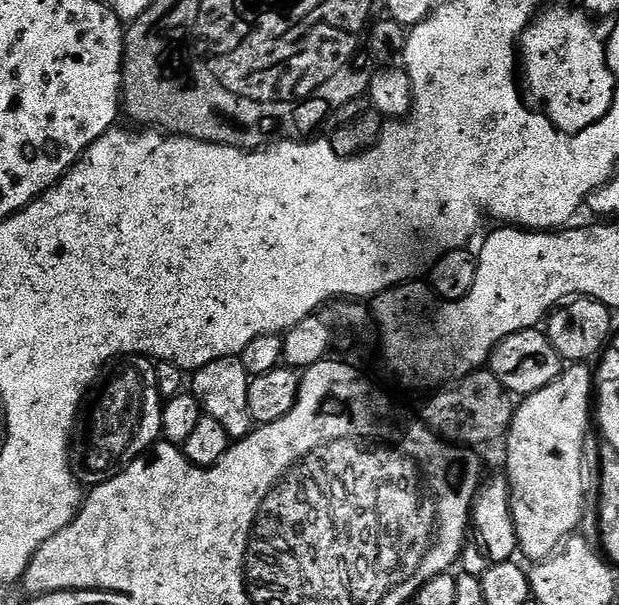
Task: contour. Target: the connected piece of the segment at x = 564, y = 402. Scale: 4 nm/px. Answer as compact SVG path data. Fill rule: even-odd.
M572 364L567 368L561 369L558 377L550 384L546 384L546 388L542 388L538 392L527 395L523 399L524 402L515 407L512 422L508 425L508 433L506 435L506 443L508 442L508 459L505 460L504 466L508 469L506 473L506 481L508 483L508 500L512 506L512 520L514 528L516 529L516 544L521 555L532 558L531 560L539 560L541 558L548 558L554 553L556 547L564 541L565 538L573 537L577 533L576 525L580 522L580 517L584 514L584 485L586 479L582 472L582 460L586 453L584 447L584 437L588 434L588 414L590 418L590 403L594 398L594 374L589 367L584 364Z

